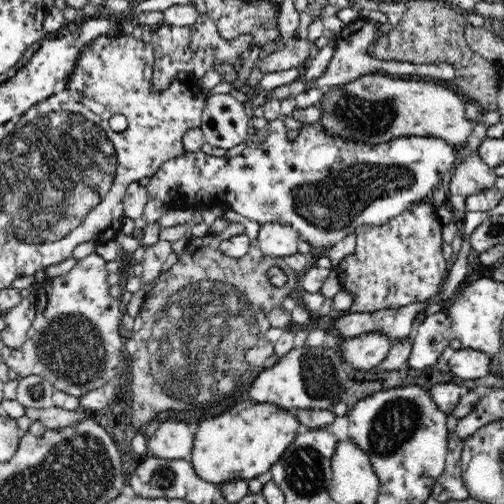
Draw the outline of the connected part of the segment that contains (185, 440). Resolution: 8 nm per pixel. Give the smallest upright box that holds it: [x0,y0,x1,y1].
[147,422,196,460]

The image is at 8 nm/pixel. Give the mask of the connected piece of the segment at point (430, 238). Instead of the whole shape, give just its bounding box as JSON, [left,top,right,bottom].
[332,200,450,314]

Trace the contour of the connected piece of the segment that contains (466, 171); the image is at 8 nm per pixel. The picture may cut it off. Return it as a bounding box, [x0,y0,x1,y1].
[449,151,496,196]

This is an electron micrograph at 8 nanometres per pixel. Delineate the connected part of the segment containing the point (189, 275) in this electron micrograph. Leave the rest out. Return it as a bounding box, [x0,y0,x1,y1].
[126,234,299,423]

